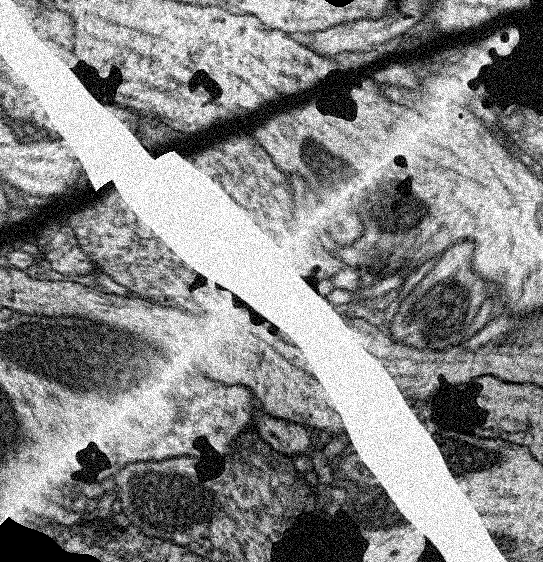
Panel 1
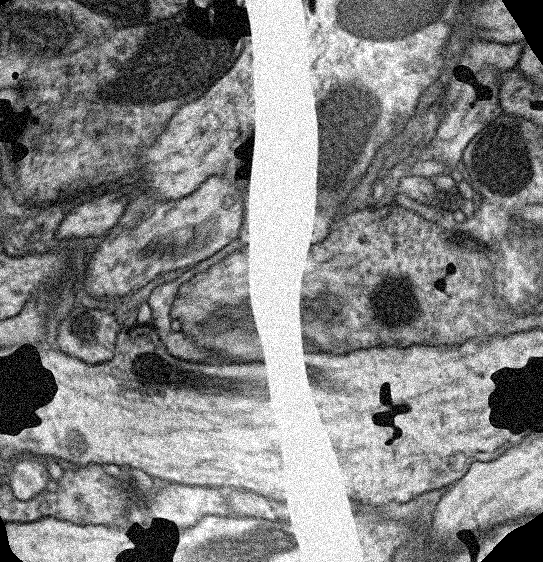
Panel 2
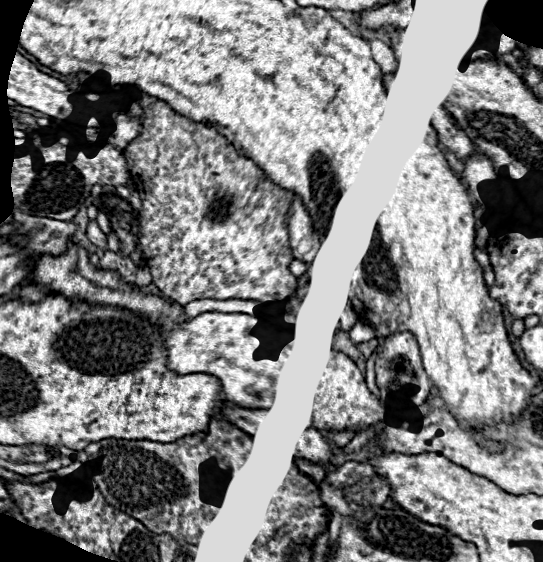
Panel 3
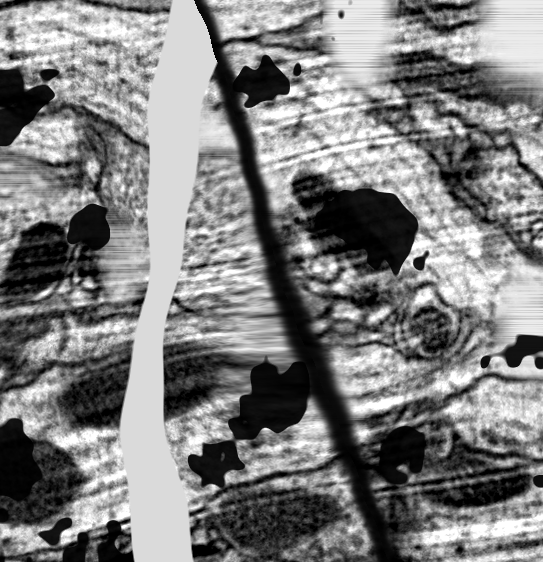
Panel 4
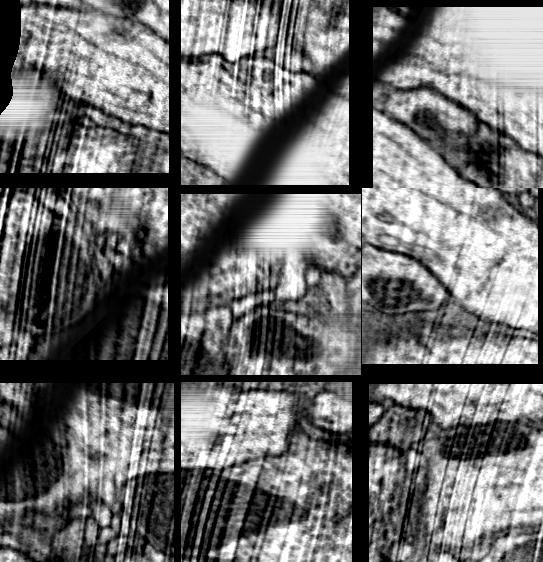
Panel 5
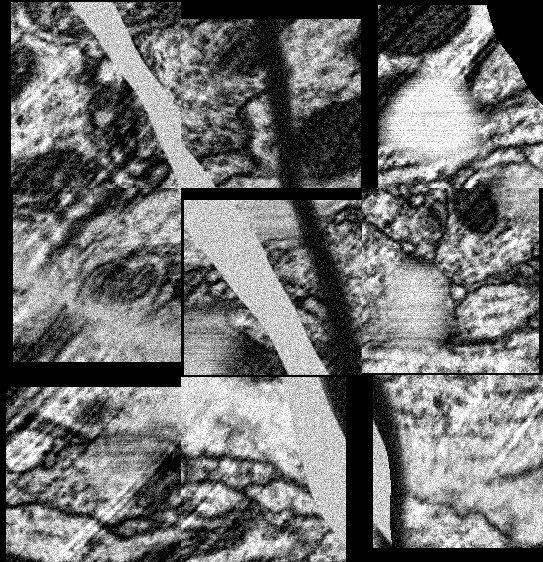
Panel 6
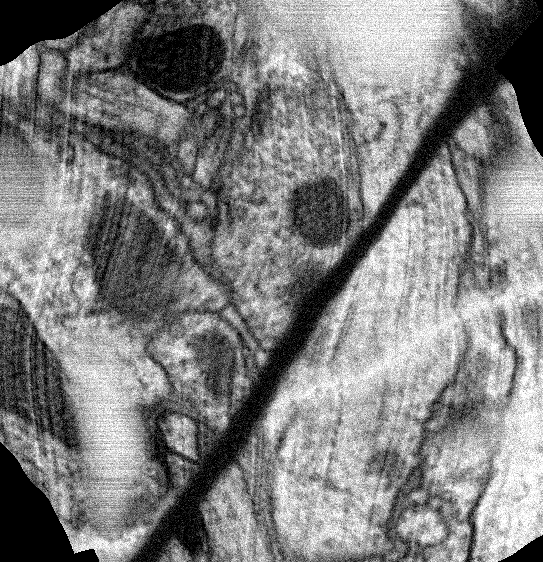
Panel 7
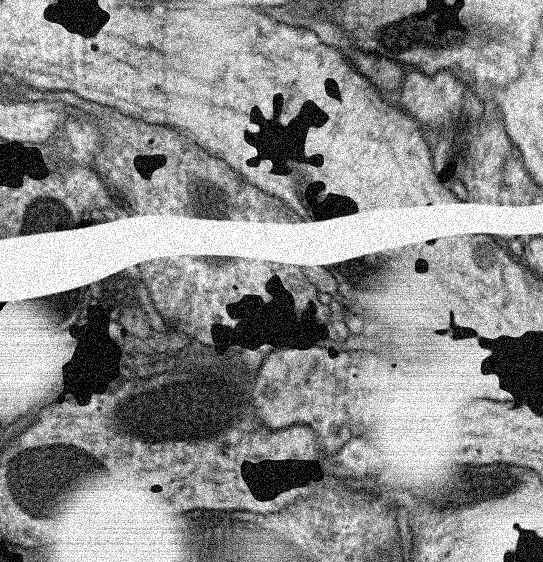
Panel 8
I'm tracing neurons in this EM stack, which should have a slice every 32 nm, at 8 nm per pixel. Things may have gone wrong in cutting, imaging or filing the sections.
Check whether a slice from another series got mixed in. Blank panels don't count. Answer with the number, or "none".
none

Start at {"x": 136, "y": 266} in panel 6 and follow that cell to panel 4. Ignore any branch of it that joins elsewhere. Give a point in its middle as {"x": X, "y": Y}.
{"x": 430, "y": 328}

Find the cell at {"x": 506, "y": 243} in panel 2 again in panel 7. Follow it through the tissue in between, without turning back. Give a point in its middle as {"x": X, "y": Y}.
{"x": 289, "y": 63}

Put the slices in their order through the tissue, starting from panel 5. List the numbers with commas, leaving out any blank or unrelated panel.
5, 7, 2, 8, 3, 4, 1, 6

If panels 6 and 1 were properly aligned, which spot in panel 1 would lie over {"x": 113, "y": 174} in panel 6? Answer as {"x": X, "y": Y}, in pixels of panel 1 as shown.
{"x": 330, "y": 486}

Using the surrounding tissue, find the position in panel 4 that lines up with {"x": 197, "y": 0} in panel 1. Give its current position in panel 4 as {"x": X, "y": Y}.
{"x": 141, "y": 4}

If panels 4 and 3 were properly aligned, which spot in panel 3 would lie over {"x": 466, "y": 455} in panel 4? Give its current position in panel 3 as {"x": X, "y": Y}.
{"x": 397, "y": 510}

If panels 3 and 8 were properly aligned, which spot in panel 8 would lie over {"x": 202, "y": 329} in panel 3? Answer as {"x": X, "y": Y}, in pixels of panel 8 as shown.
{"x": 275, "y": 371}

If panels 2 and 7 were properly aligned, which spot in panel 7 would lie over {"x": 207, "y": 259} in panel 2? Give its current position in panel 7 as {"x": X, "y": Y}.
{"x": 241, "y": 334}

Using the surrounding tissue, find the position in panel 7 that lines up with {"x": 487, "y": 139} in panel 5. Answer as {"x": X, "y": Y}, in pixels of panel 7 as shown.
{"x": 486, "y": 422}

